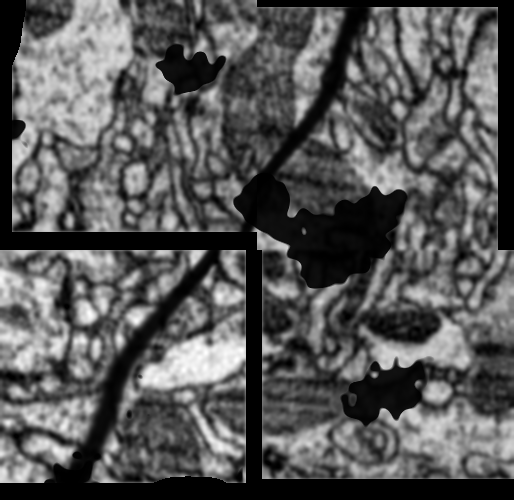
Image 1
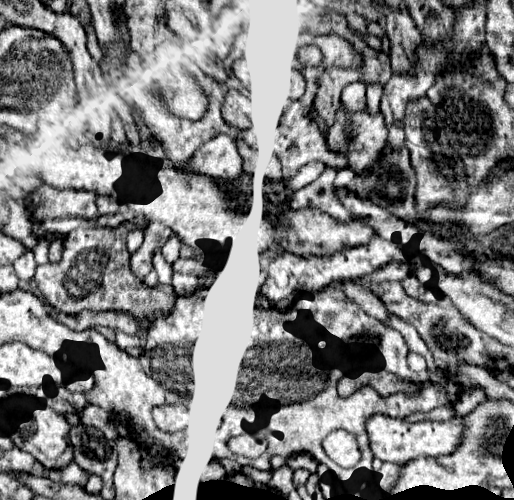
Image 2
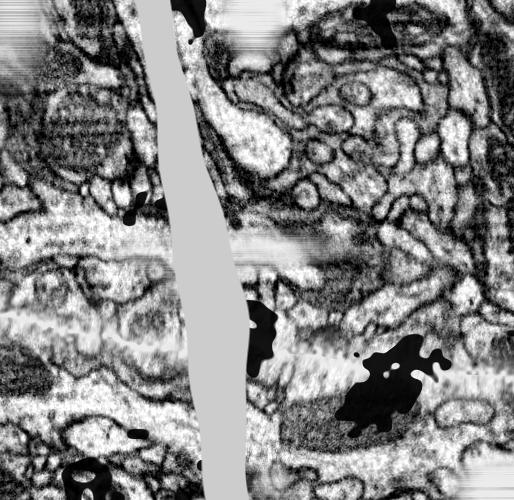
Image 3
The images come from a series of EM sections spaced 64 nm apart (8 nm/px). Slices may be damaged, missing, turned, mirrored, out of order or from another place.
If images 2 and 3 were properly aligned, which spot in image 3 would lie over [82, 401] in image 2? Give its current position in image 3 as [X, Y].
[168, 473]

